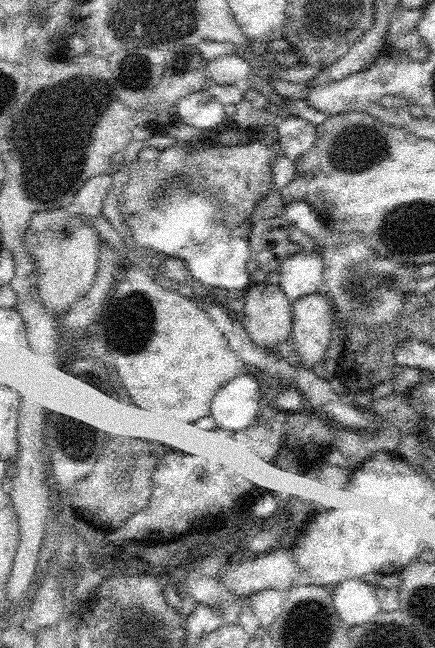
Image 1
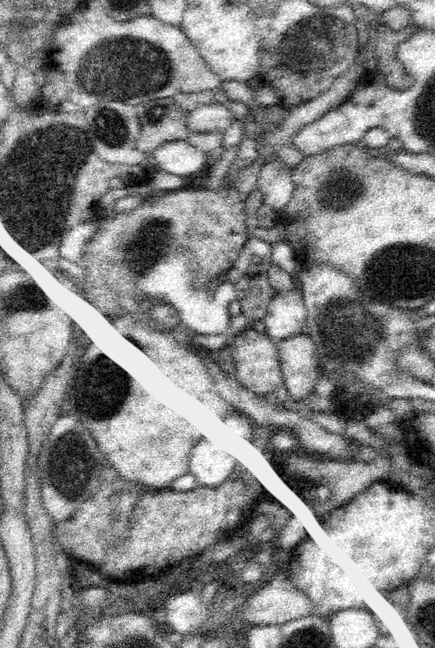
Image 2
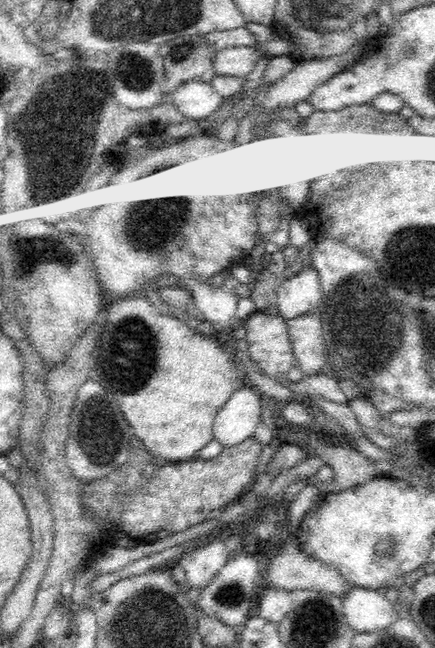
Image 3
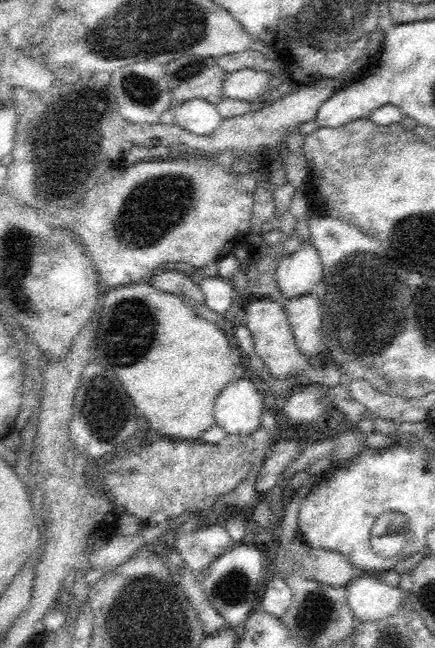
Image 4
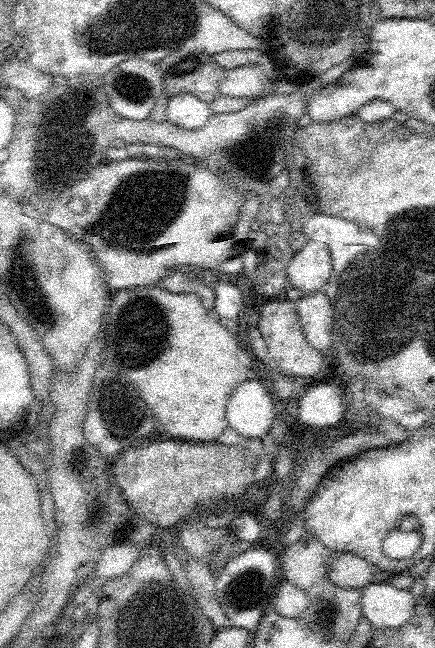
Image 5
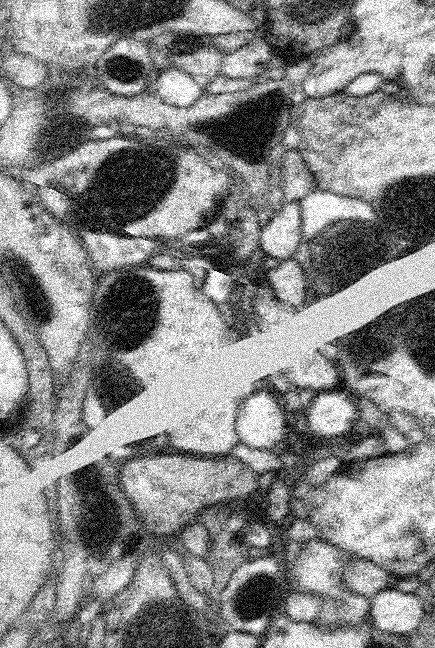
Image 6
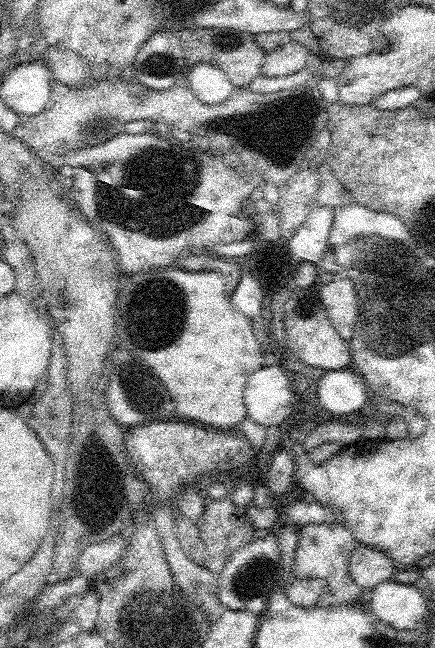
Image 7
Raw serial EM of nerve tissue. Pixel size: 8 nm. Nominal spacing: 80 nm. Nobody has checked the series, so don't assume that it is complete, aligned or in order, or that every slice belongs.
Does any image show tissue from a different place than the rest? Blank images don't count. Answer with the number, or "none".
none

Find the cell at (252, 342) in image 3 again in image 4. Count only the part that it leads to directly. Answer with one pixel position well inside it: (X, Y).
(273, 339)

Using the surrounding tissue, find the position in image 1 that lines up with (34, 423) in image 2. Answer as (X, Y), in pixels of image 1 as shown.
(63, 352)

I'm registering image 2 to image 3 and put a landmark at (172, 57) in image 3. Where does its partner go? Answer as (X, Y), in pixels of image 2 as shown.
(150, 117)

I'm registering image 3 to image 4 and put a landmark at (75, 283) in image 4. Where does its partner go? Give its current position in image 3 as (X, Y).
(76, 291)

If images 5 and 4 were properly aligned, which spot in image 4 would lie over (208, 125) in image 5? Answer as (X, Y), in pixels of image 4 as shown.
(218, 127)

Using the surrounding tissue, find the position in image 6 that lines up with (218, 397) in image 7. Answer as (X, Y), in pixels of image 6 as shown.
(214, 427)

